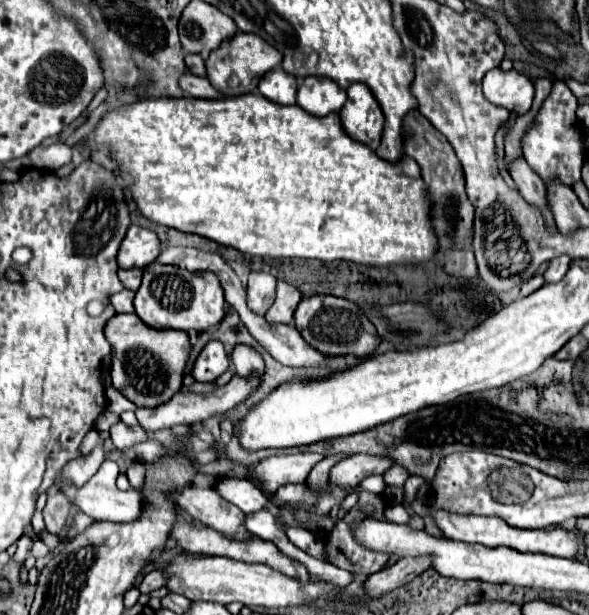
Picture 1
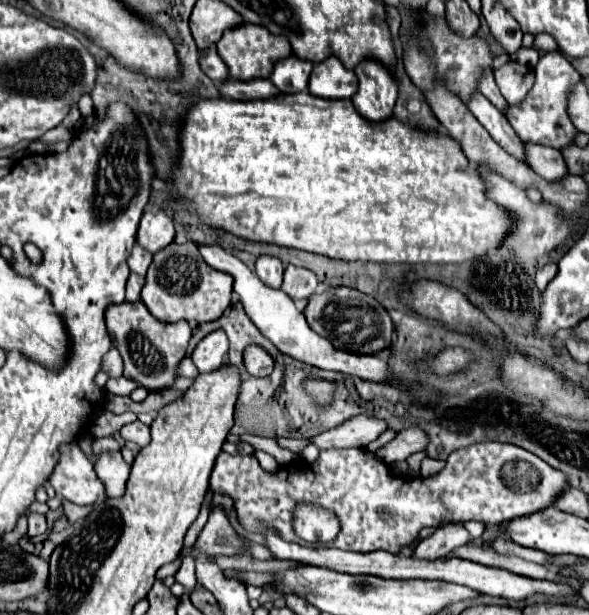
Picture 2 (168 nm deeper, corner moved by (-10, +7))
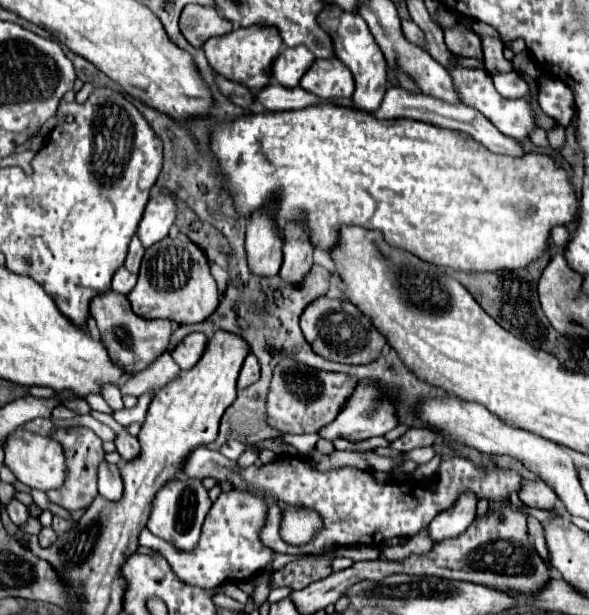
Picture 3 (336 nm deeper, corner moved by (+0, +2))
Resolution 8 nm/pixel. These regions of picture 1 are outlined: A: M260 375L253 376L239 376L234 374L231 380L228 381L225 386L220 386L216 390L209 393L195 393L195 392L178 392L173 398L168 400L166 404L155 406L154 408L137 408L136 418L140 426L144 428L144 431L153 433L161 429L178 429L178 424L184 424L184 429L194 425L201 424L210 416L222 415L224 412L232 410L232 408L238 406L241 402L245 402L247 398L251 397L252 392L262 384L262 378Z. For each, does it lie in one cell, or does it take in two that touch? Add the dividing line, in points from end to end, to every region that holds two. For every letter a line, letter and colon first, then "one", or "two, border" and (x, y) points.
A: one

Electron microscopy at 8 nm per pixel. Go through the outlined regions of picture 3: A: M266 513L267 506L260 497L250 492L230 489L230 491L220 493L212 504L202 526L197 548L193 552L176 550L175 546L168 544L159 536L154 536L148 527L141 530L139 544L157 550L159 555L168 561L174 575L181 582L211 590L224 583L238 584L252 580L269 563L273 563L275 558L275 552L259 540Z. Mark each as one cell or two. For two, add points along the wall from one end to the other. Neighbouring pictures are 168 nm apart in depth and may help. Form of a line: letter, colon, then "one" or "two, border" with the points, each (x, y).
A: one

